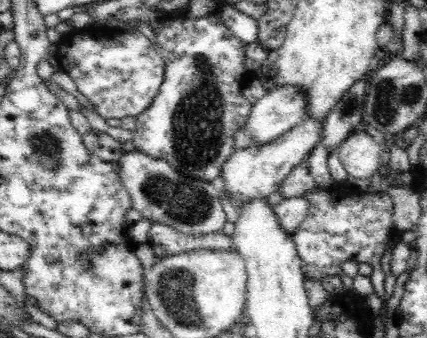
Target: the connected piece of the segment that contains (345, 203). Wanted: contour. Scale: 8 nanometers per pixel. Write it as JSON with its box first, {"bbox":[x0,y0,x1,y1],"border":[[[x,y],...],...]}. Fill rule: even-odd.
{"bbox":[291,187,397,314],"border":[[[315,187],[315,191],[303,193],[303,196],[309,200],[309,209],[307,209],[307,217],[299,223],[295,231],[291,234],[293,242],[295,242],[295,249],[299,258],[301,258],[301,267],[303,277],[322,279],[324,275],[340,275],[341,263],[347,259],[356,260],[357,263],[369,263],[373,267],[370,275],[373,290],[381,301],[383,302],[383,314],[386,312],[387,299],[385,298],[384,280],[385,273],[381,267],[381,257],[385,253],[385,245],[390,239],[397,237],[396,231],[393,227],[392,215],[394,212],[393,202],[387,192],[377,193],[353,193],[353,197],[343,197],[339,189],[333,189],[325,195],[325,191],[319,191]]]}

